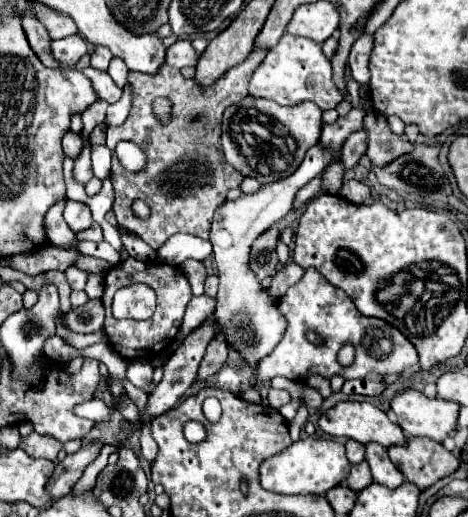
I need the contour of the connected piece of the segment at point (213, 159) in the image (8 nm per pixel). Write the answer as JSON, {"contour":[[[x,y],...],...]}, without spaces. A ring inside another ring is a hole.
{"contour":[[[253,49],[249,53],[249,57],[231,67],[223,77],[219,77],[213,85],[203,87],[199,85],[195,79],[183,79],[183,75],[179,73],[179,69],[163,65],[163,69],[159,71],[159,77],[143,77],[143,73],[129,73],[127,77],[127,85],[133,91],[133,101],[131,101],[131,113],[127,117],[127,121],[121,127],[109,127],[107,129],[107,147],[113,153],[113,167],[111,167],[111,183],[115,187],[115,201],[113,201],[113,211],[117,215],[117,221],[121,227],[133,231],[135,235],[139,235],[147,245],[151,245],[153,249],[159,249],[171,235],[175,233],[189,233],[201,239],[209,239],[209,229],[211,229],[211,217],[215,213],[215,209],[225,201],[227,191],[233,187],[239,187],[243,181],[243,175],[225,161],[223,153],[221,153],[221,143],[219,143],[219,135],[221,135],[221,117],[223,111],[229,105],[235,105],[237,101],[241,101],[243,97],[247,97],[247,81],[251,77],[251,73],[257,69],[257,65],[265,59],[269,49]],[[157,97],[169,97],[175,105],[175,113],[169,125],[161,125],[157,123],[155,115],[153,115],[153,101]],[[119,141],[133,141],[137,143],[145,155],[147,155],[147,169],[141,173],[127,173],[117,155],[115,155],[115,145]],[[141,199],[149,205],[151,215],[143,221],[143,223],[127,223],[127,207],[135,201]]]}

